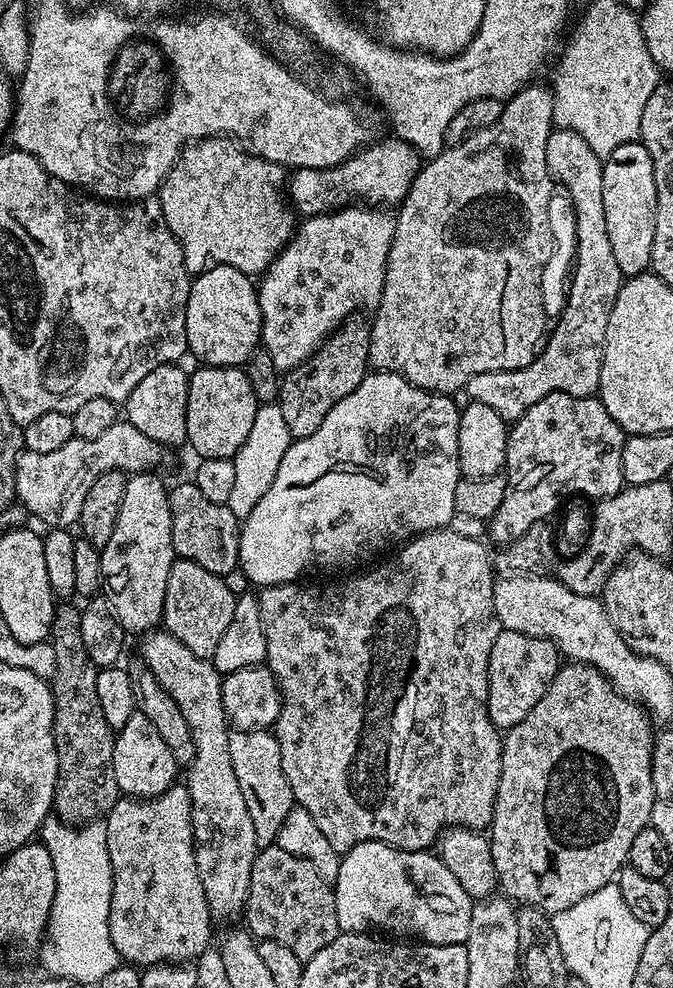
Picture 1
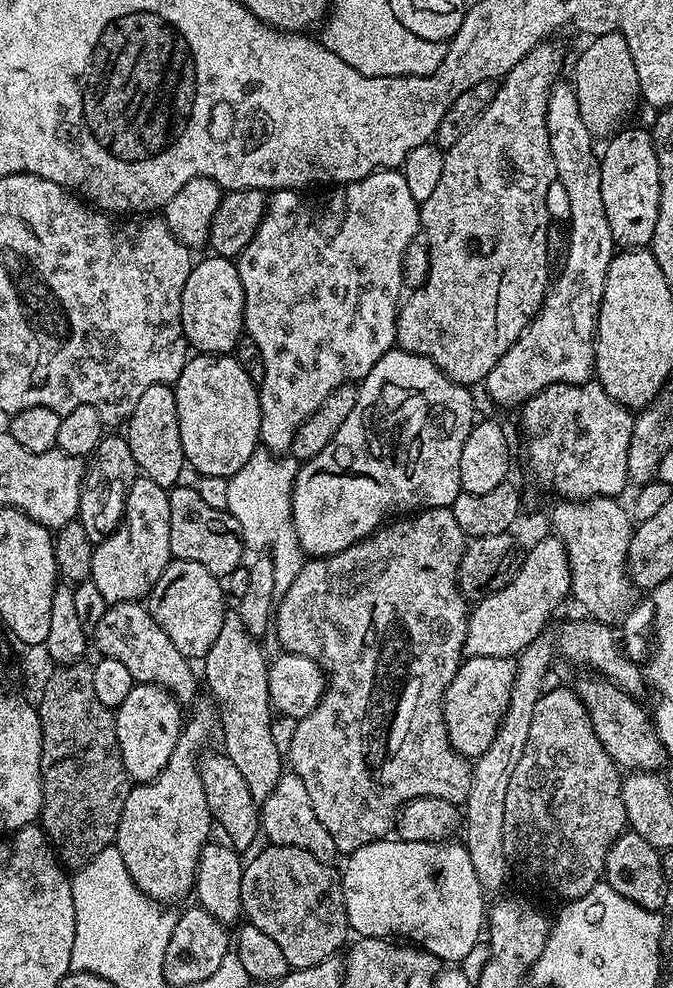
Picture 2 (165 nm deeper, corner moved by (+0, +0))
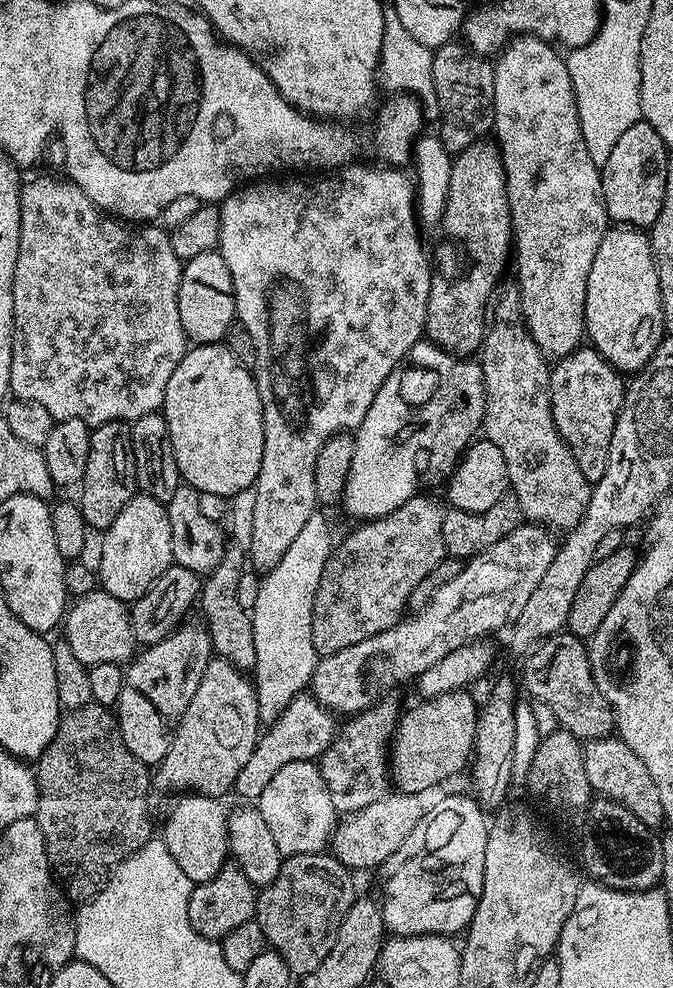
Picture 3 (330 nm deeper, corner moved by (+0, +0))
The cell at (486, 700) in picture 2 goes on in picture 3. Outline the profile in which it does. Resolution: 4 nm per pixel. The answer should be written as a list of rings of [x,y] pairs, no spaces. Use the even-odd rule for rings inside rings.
[[[461,690],[421,699],[413,712],[405,711],[394,737],[394,784],[399,791],[424,794],[427,788],[469,767],[476,747],[478,704],[471,691]]]

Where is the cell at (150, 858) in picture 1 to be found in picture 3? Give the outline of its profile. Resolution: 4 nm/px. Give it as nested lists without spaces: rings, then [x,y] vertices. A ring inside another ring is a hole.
[[[228,660],[208,661],[202,682],[198,682],[198,690],[194,690],[194,698],[190,698],[190,706],[186,706],[186,714],[178,722],[170,750],[155,769],[155,791],[157,788],[171,794],[224,798],[235,789],[238,774],[262,735],[256,686],[244,676],[247,675]]]

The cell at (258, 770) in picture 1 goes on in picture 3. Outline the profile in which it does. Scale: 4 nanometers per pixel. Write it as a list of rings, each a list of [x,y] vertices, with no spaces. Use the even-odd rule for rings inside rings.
[[[234,542],[229,543],[222,554],[222,562],[207,576],[203,577],[200,589],[199,607],[204,607],[203,623],[212,635],[212,651],[221,660],[228,660],[241,670],[255,669],[254,626],[252,613],[238,603],[238,581],[246,571],[246,552]]]

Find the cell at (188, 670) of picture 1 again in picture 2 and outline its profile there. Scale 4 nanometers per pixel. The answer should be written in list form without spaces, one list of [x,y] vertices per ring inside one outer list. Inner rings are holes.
[[[143,603],[113,604],[108,607],[106,614],[102,614],[102,622],[98,622],[94,629],[94,648],[100,651],[101,657],[109,656],[122,662],[122,666],[130,670],[135,683],[159,684],[181,702],[197,699],[198,672],[192,669],[195,668],[193,661],[184,656],[182,650],[177,650],[170,638],[166,638],[166,630],[154,622]]]

